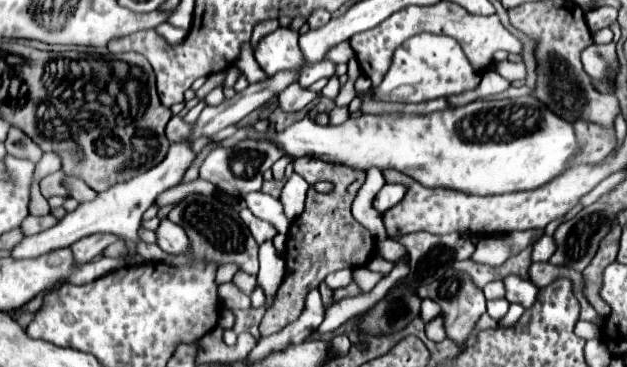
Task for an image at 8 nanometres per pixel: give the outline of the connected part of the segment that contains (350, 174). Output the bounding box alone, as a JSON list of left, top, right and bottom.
[261,156,375,336]

